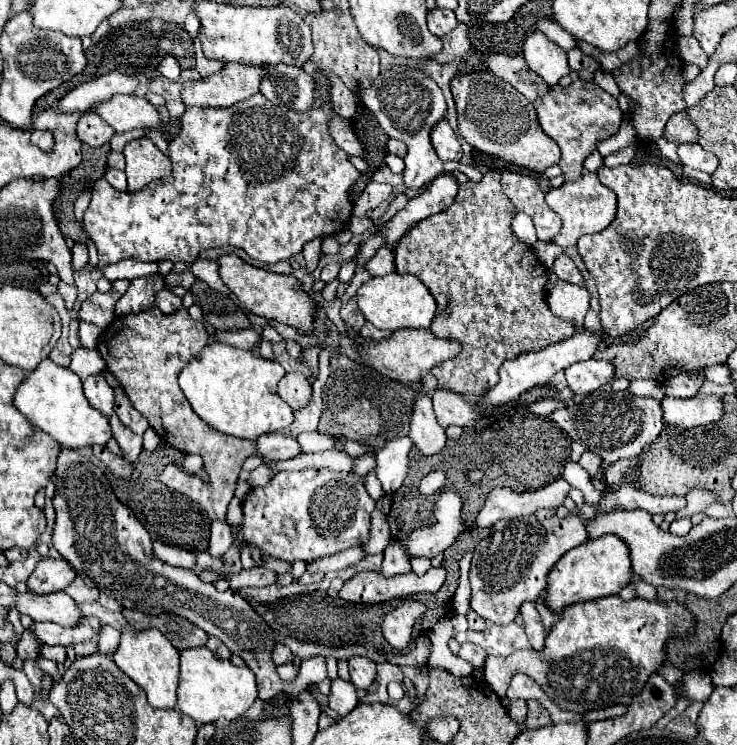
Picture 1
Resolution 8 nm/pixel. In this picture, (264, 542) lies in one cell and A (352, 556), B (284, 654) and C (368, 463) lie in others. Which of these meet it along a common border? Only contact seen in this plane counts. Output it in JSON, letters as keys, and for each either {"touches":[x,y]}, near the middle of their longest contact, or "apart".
{"A":{"touches":[332,553]},"B":"apart","C":{"touches":[357,474]}}

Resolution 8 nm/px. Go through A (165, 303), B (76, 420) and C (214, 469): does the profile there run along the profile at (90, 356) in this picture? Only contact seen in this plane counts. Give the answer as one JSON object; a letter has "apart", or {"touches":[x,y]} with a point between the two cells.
{"A":"apart","B":{"touches":[75,373]},"C":{"touches":[101,356]}}

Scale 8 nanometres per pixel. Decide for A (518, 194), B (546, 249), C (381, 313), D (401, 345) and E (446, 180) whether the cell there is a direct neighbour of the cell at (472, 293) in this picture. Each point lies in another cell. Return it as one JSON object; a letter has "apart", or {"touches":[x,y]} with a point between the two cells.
{"A":{"touches":[505,194]},"B":{"touches":[536,257]},"C":{"touches":[426,288]},"D":{"touches":[447,339]},"E":{"touches":[429,216]}}

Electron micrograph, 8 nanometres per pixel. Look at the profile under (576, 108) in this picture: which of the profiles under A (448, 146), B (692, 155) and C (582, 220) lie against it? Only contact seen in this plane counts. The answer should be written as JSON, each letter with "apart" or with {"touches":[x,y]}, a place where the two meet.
{"A":"apart","B":"apart","C":{"touches":[576,177]}}

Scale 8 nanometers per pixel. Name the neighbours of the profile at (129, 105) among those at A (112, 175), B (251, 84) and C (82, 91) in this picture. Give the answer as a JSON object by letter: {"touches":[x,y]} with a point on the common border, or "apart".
{"A":"apart","B":"apart","C":{"touches":[112,97]}}

